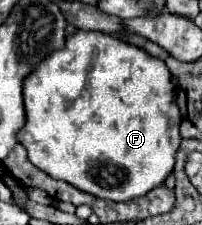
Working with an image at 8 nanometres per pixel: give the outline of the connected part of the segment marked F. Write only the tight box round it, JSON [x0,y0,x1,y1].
[18,31,182,201]

